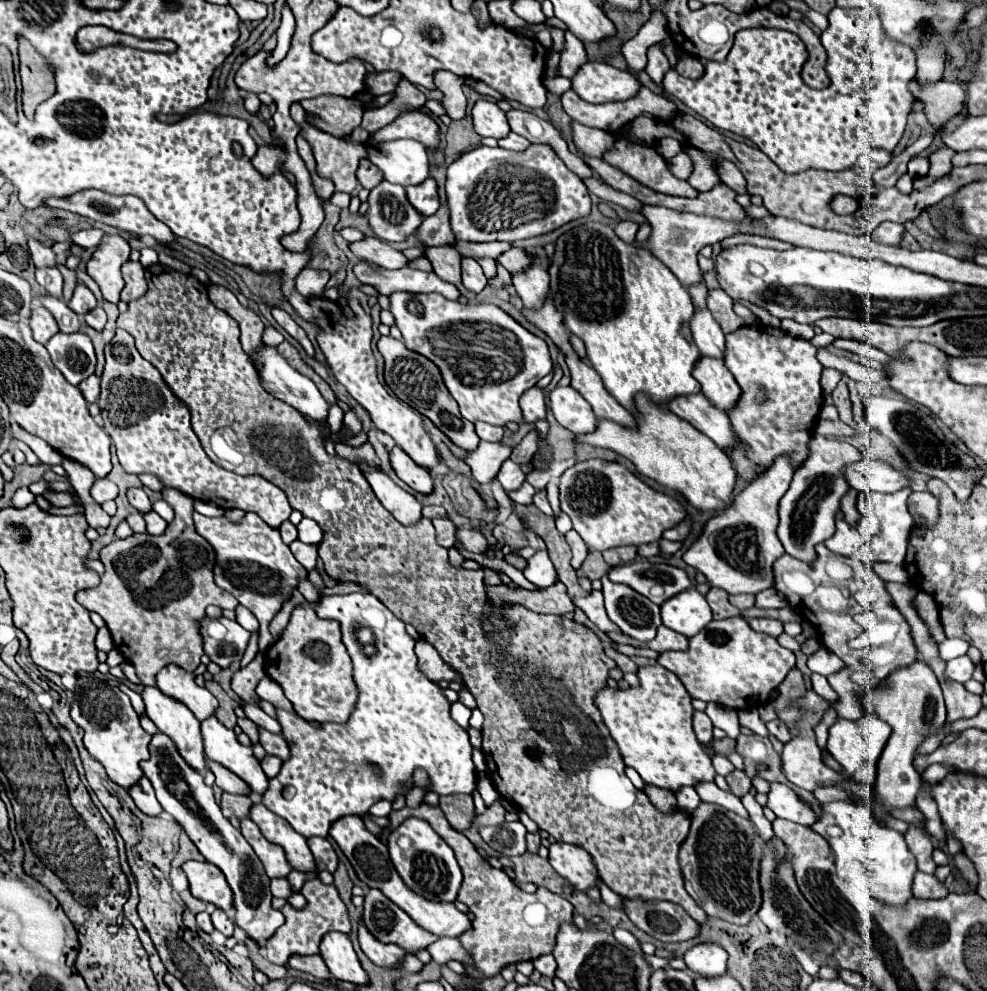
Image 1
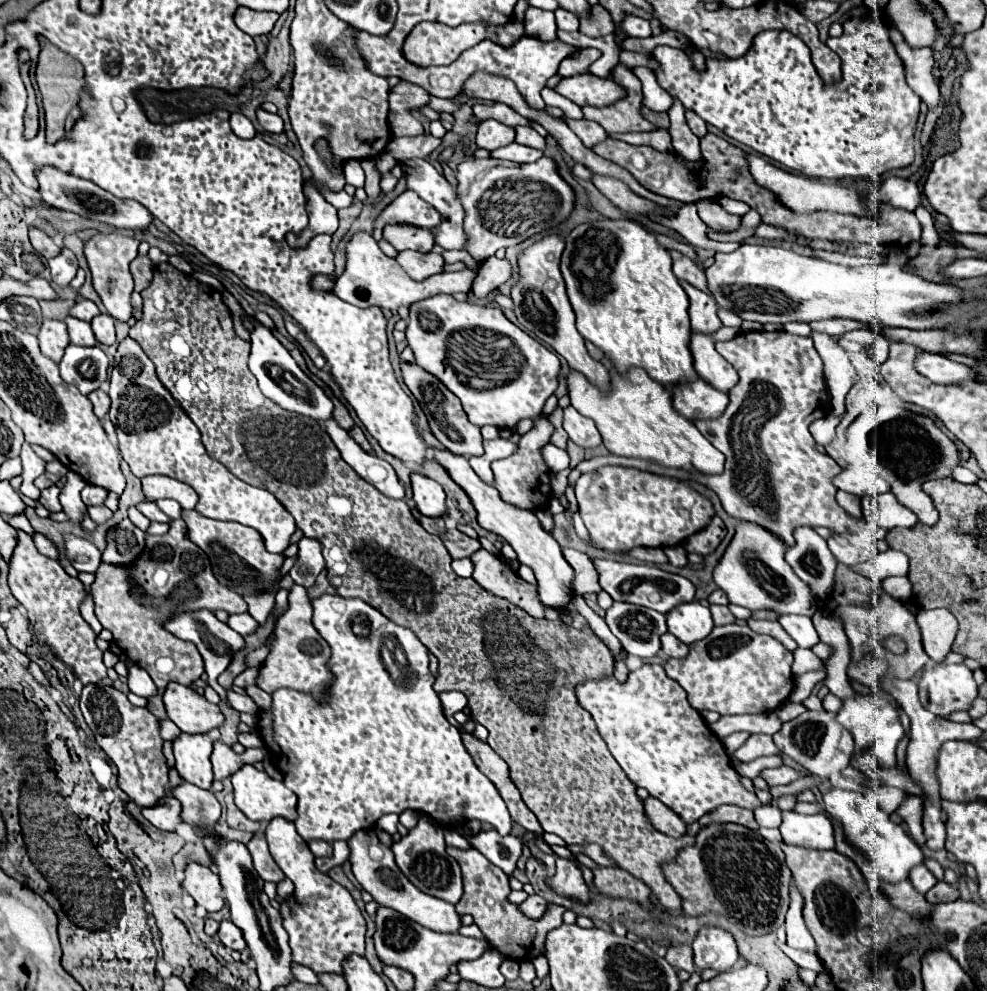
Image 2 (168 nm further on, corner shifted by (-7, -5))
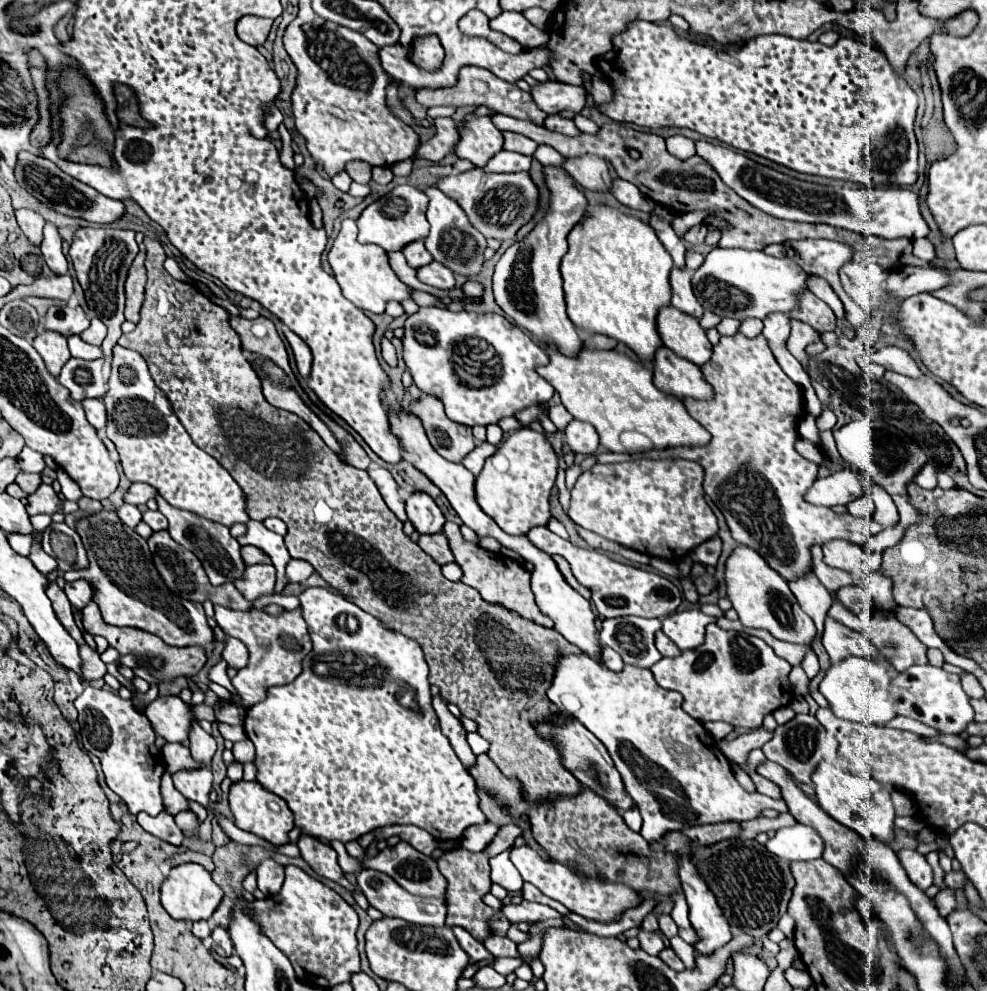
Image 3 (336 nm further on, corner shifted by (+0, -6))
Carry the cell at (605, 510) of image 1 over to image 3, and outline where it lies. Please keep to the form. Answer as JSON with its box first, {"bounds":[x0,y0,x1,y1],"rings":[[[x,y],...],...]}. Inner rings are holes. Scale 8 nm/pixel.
{"bounds":[569,460,717,562],"rings":[[[631,460],[631,462],[623,462],[623,464],[595,464],[589,472],[583,472],[579,476],[579,480],[575,482],[573,490],[571,490],[571,508],[569,508],[569,516],[575,524],[583,526],[585,530],[591,530],[607,540],[613,540],[617,544],[623,544],[627,548],[633,548],[637,552],[645,552],[649,556],[657,556],[657,558],[665,558],[669,562],[679,562],[685,554],[689,554],[695,546],[699,546],[701,542],[709,540],[711,536],[717,534],[717,518],[713,514],[713,510],[709,508],[709,504],[703,498],[703,468],[695,462],[687,462],[687,460]]]}

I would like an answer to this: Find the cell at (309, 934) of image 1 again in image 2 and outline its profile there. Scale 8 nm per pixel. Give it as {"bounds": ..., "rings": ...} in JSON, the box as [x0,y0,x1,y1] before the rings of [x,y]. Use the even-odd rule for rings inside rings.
{"bounds":[266,817,366,975],"rings":[[[276,817],[266,827],[266,841],[274,861],[296,887],[288,903],[284,902],[279,909],[284,929],[290,935],[294,963],[312,967],[314,973],[342,975],[344,959],[348,959],[352,953],[364,955],[364,933],[366,933],[364,915],[360,913],[348,889],[344,889],[340,883],[332,881],[328,875],[316,869],[314,855],[310,853],[308,843],[296,833],[294,823]]]}

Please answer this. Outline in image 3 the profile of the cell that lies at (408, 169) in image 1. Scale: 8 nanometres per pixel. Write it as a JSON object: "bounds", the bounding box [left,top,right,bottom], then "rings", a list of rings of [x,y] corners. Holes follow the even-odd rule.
{"bounds":[423,186,487,278],"rings":[[[427,186],[423,192],[429,198],[427,220],[431,224],[429,236],[425,238],[425,248],[431,252],[433,260],[445,264],[449,270],[459,272],[467,278],[475,276],[483,266],[483,250],[487,248],[485,238],[469,224],[461,206],[455,200],[451,200],[449,196],[445,196],[437,186]]]}

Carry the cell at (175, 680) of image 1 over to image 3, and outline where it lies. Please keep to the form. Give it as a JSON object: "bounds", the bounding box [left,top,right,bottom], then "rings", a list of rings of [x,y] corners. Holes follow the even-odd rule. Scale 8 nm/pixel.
{"bounds":[145,696,215,742],"rings":[[[179,696],[155,698],[147,706],[145,716],[149,718],[155,732],[163,736],[167,742],[187,742],[191,722],[201,722],[201,720],[213,722],[215,720],[211,706],[185,704]]]}

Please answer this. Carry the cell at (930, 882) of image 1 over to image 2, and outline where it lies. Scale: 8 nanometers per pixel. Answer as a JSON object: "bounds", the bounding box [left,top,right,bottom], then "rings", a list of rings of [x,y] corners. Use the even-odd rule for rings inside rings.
{"bounds":[910,863,936,893],"rings":[[[924,863],[916,865],[914,869],[910,869],[910,881],[914,883],[914,887],[920,893],[926,893],[928,889],[932,889],[936,885],[936,877],[932,875],[932,871]]]}

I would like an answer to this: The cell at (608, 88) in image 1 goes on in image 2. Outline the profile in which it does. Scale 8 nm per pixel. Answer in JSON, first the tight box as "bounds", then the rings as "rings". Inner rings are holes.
{"bounds":[554,73,622,107],"rings":[[[588,73],[562,79],[554,87],[554,91],[560,93],[562,97],[574,101],[580,107],[584,107],[584,105],[602,107],[602,105],[610,105],[618,97],[622,97],[622,87],[614,85],[614,81],[610,81],[610,77],[600,79],[600,77],[594,77]]]}

